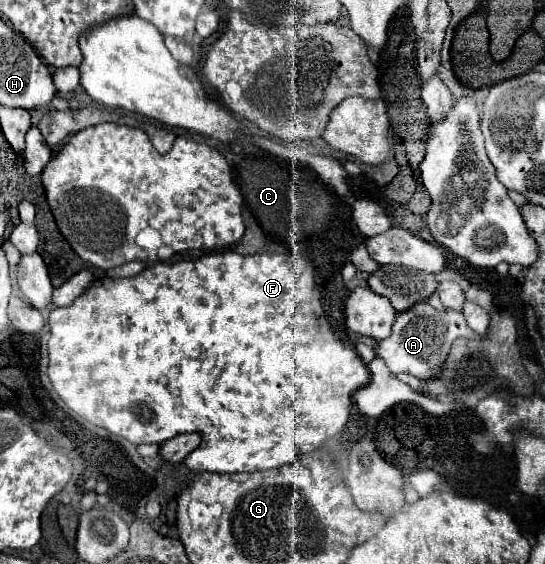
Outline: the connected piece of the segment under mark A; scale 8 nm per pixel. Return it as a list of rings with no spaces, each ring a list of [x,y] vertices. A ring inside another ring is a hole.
[[[417,303],[413,307],[409,307],[403,313],[397,313],[391,335],[383,341],[377,341],[377,349],[375,353],[385,359],[387,367],[393,373],[411,373],[419,379],[429,379],[435,377],[439,373],[439,365],[443,365],[451,343],[461,337],[461,335],[469,335],[473,333],[463,319],[461,311],[437,311],[435,307],[431,307],[429,303]]]

